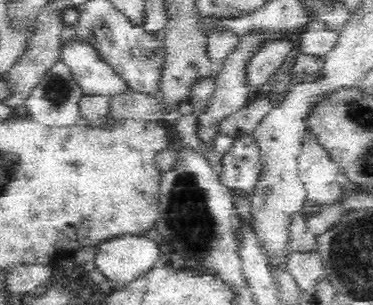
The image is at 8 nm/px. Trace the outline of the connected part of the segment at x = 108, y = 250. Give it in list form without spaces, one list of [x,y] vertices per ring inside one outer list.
[[[122,235],[98,246],[96,268],[114,285],[125,285],[149,271],[159,259],[157,243],[147,235]]]

